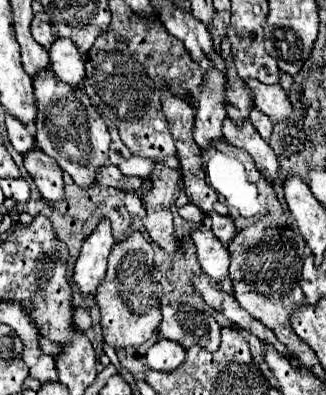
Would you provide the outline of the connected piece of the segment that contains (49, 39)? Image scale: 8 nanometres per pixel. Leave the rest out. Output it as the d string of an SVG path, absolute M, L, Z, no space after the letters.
M33 18L33 22L31 22L31 34L33 34L33 38L35 38L43 48L49 48L49 44L53 44L53 40L55 40L53 26L51 26L49 22L39 20L39 18Z

